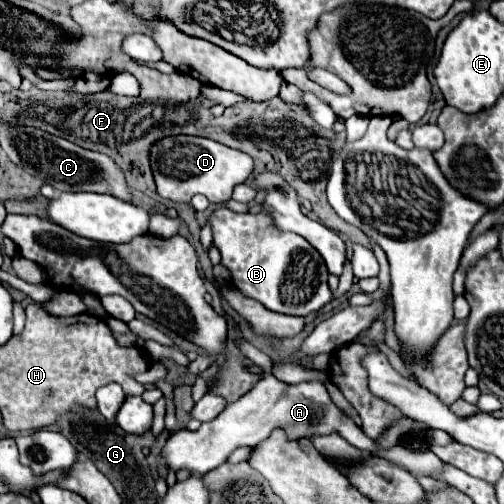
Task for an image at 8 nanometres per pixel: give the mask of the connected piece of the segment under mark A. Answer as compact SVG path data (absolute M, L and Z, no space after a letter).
M270 373L264 375L262 381L258 381L244 397L240 397L236 403L230 403L214 421L202 423L198 431L176 431L164 447L164 461L168 467L172 467L174 471L178 471L180 467L186 467L188 471L196 473L196 475L204 475L210 469L220 467L226 457L244 445L258 445L260 441L264 441L274 429L284 429L286 437L290 441L294 439L312 439L312 437L320 437L320 435L330 435L330 433L338 433L340 437L344 437L350 445L354 445L360 451L384 457L396 465L402 465L404 469L408 469L414 475L432 475L432 473L440 473L444 463L432 453L432 451L408 451L404 447L392 447L392 449L382 449L378 447L372 439L368 439L362 429L358 429L358 425L344 415L328 397L328 391L324 387L324 383L320 381L304 381L298 385L286 385L282 381L278 381L276 377L272 377Z

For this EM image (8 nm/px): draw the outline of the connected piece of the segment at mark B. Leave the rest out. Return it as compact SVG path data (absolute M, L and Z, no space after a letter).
M218 207L208 215L214 235L214 247L220 251L220 263L230 273L230 283L260 301L266 309L284 315L306 317L318 311L332 299L328 287L328 269L320 253L300 235L280 231L272 217L266 213L234 213L232 209Z

